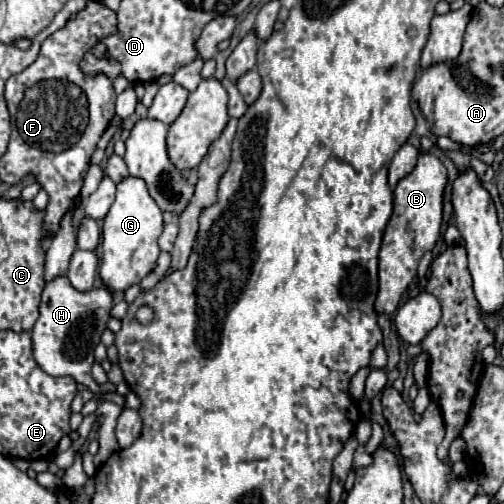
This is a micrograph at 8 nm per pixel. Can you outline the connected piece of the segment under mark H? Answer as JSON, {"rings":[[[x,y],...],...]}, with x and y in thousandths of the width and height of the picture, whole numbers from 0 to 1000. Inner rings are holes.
{"rings":[[[119,546],[95,558],[83,581],[79,629],[63,653],[71,720],[99,744],[111,744],[111,748],[139,744],[155,760],[171,764],[183,780],[194,780],[198,768],[179,744],[179,732],[187,720],[183,688],[198,681],[222,605],[226,605],[222,577],[214,569],[183,569],[175,577],[155,577],[139,565],[131,546]]]}

